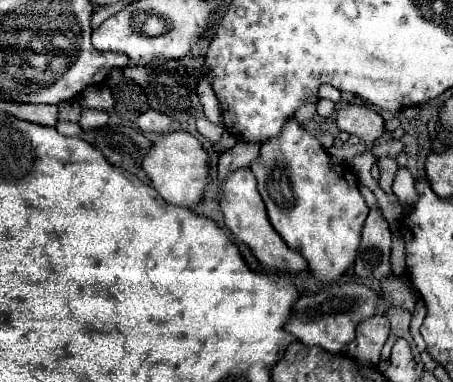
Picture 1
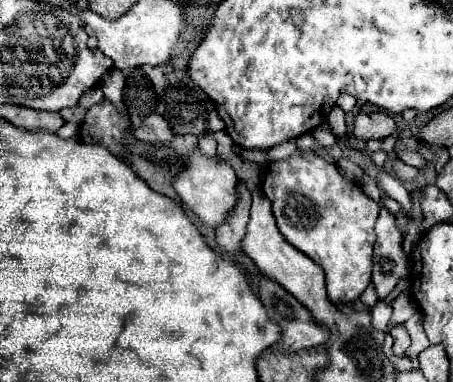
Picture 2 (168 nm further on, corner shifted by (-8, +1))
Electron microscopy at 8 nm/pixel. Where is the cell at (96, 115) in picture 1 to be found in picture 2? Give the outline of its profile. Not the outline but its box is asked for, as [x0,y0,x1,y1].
[78,100,130,156]

